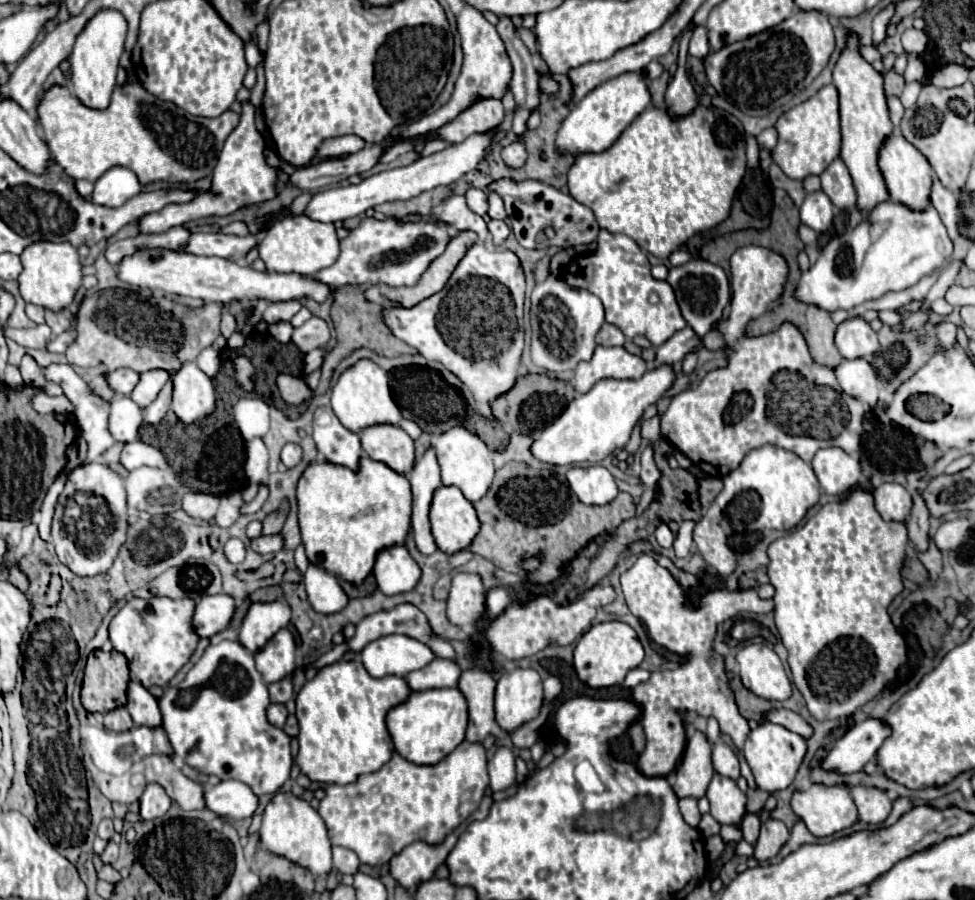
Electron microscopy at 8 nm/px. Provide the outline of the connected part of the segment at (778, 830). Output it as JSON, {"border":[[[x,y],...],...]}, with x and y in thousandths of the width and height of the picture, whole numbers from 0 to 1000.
{"border":[[[786,910],[782,914],[782,923],[773,943],[773,952],[777,957],[786,957],[798,950],[798,946],[802,943],[802,939],[810,932],[810,923],[802,912],[796,910]]]}

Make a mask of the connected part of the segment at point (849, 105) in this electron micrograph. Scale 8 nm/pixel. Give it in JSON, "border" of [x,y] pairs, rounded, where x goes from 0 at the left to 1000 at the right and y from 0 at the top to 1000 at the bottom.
{"border":[[[872,41],[870,43],[870,52],[868,57],[862,61],[862,68],[855,74],[855,94],[862,103],[862,141],[863,141],[863,167],[862,174],[868,181],[874,199],[876,199],[876,208],[878,208],[878,217],[880,217],[880,232],[890,239],[901,226],[907,226],[913,221],[911,212],[909,212],[909,203],[905,199],[905,190],[901,190],[901,168],[905,163],[905,159],[917,148],[917,139],[911,130],[911,117],[909,117],[909,106],[907,106],[907,90],[905,83],[901,79],[896,79],[880,59],[880,43]]]}

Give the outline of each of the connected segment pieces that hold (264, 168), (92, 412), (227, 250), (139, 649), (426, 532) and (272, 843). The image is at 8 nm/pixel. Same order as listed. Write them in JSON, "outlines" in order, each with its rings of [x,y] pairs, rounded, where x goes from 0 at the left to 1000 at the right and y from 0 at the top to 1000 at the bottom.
{"outlines":[[[[248,114],[248,121],[250,123],[246,130],[246,139],[236,148],[236,152],[232,154],[230,166],[224,174],[224,183],[219,186],[217,206],[215,206],[213,214],[199,219],[195,226],[185,226],[185,228],[176,226],[176,228],[170,228],[166,234],[160,234],[158,239],[148,239],[144,243],[146,259],[168,259],[174,252],[191,250],[201,243],[219,241],[219,239],[230,241],[230,239],[236,239],[248,230],[271,226],[271,223],[277,223],[283,219],[285,190],[281,190],[281,186],[277,186],[273,181],[271,152],[263,146],[263,139],[261,139],[261,117]]],[[[51,406],[51,408],[45,410],[45,417],[47,417],[47,421],[59,426],[66,432],[66,439],[76,450],[76,461],[78,461],[78,466],[82,470],[82,483],[90,494],[90,503],[88,503],[88,508],[86,508],[86,512],[82,517],[101,512],[103,506],[117,494],[117,486],[111,479],[111,448],[105,441],[101,441],[98,437],[94,437],[90,426],[82,417],[78,417],[78,412],[72,406]]],[[[197,259],[191,279],[197,283],[222,283],[234,290],[246,290],[263,270],[261,261],[244,263],[232,259]]],[[[133,666],[113,692],[113,712],[121,726],[133,737],[133,750],[148,763],[170,763],[170,759],[195,734],[205,712],[199,701],[199,674],[197,666]]],[[[439,499],[433,514],[427,514],[425,526],[418,528],[425,559],[423,559],[423,588],[425,588],[425,601],[431,614],[443,617],[449,608],[441,592],[441,559],[445,552],[445,546],[451,541],[451,519],[445,506],[445,499]]],[[[283,881],[275,892],[269,906],[267,937],[277,948],[293,952],[312,966],[318,966],[320,972],[336,972],[341,968],[341,939],[332,912],[318,897],[318,892],[302,886],[299,881]]]]}

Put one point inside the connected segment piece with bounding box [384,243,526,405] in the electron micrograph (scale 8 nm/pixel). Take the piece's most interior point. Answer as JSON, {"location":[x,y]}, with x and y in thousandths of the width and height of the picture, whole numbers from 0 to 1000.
{"location":[496,358]}

